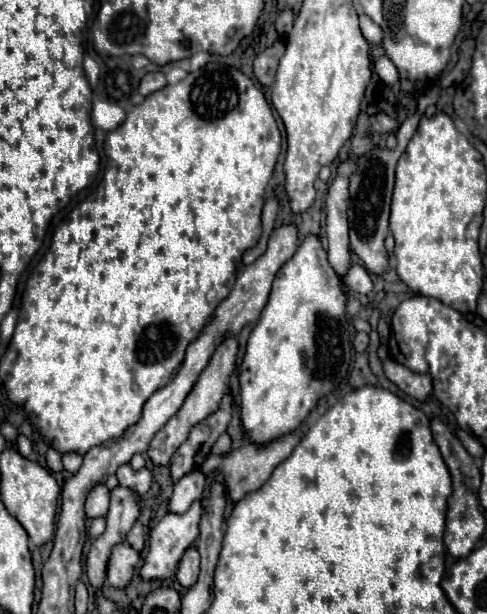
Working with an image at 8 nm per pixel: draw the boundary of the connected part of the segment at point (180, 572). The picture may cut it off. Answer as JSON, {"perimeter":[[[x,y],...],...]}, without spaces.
{"perimeter":[[[187,548],[183,558],[179,560],[179,566],[177,566],[177,582],[183,586],[183,588],[191,588],[193,584],[197,584],[197,576],[199,576],[199,552],[197,548]]]}

